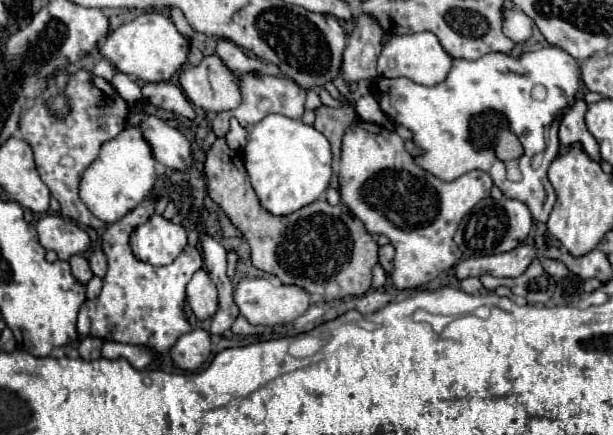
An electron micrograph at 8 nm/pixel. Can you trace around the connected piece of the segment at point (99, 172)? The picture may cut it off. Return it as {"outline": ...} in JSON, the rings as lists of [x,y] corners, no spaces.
{"outline":[[[133,126],[123,130],[117,138],[105,142],[105,146],[101,146],[99,158],[81,176],[79,194],[93,216],[107,224],[113,224],[121,220],[127,212],[137,208],[151,194],[155,178],[155,158],[149,150],[149,144],[141,138],[141,130]]]}

